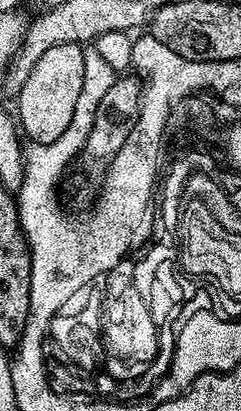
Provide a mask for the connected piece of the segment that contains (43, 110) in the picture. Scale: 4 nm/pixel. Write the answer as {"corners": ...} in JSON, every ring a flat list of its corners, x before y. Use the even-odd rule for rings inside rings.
{"corners":[[62,43,58,47,50,47,50,51,34,63,34,71,30,71,30,79,26,79,26,87,22,87,18,98,18,125,29,142,37,145,52,143,62,135,62,131,66,131,66,127,70,127,78,95,82,95,84,55,85,50,80,45]]}

